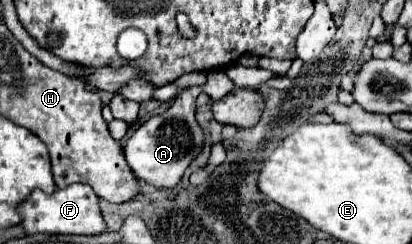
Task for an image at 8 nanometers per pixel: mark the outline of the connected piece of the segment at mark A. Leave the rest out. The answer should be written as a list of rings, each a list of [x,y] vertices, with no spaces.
[[[175,97],[175,103],[167,109],[167,113],[161,117],[151,117],[131,135],[125,145],[125,159],[135,177],[143,179],[145,183],[153,187],[175,187],[181,181],[183,171],[201,151],[203,143],[205,133],[195,121],[195,107],[187,101],[181,103],[181,99]]]

